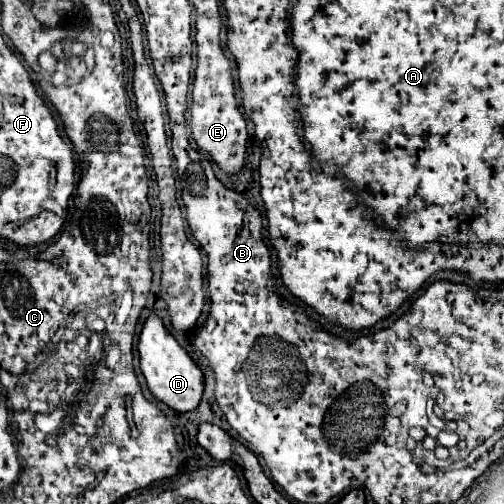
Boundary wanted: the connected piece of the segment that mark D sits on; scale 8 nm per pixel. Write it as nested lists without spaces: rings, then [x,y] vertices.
[[[152,312],[148,316],[140,334],[138,350],[140,350],[140,370],[146,378],[146,384],[152,396],[164,402],[174,412],[196,410],[204,392],[204,374],[194,364],[194,360],[186,354],[186,350],[168,334],[162,320],[158,318],[158,312]]]

